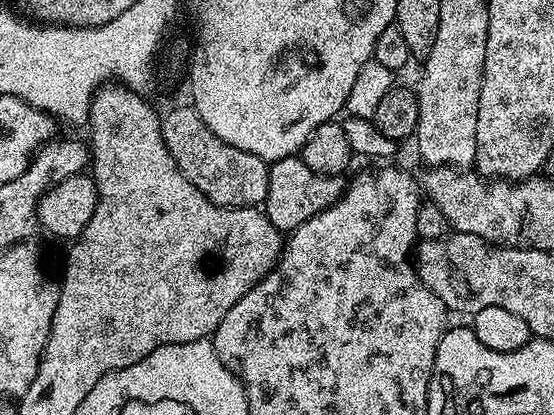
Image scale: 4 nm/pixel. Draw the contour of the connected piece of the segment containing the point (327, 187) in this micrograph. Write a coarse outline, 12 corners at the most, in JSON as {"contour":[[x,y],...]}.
{"contour":[[271,161],[262,211],[282,234],[338,202],[344,176]]}

